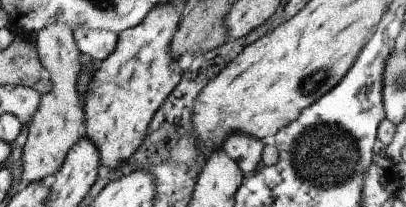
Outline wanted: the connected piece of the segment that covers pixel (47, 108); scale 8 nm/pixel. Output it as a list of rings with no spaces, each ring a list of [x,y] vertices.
[[[56,23],[47,25],[31,37],[35,53],[43,73],[50,83],[49,93],[40,95],[37,111],[31,115],[27,124],[27,135],[21,150],[21,179],[25,183],[41,181],[47,175],[54,173],[61,167],[65,155],[77,139],[84,136],[84,113],[79,106],[79,99],[75,91],[75,79],[81,71],[80,51],[75,45],[72,29],[66,25]]]

